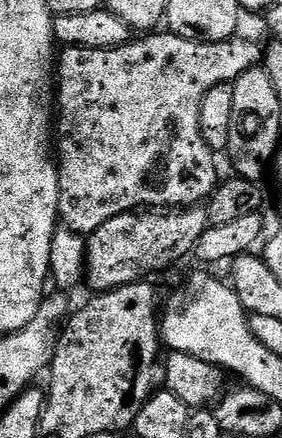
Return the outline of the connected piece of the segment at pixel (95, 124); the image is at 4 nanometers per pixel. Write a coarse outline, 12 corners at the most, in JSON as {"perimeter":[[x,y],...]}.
{"perimeter":[[236,37],[58,52],[59,223],[194,207]]}

